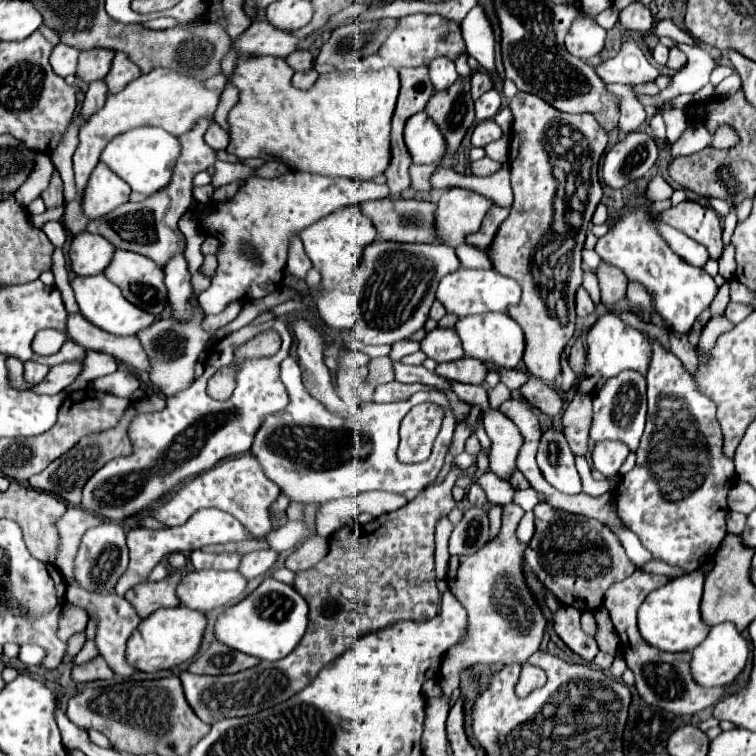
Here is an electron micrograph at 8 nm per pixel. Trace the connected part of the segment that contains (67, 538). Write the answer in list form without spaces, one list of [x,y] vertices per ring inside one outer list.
[[[68,506],[68,510],[62,514],[62,518],[58,518],[56,530],[60,536],[60,542],[58,542],[58,558],[54,560],[54,566],[60,570],[60,574],[64,576],[67,584],[70,584],[70,578],[74,578],[72,560],[76,556],[80,538],[84,536],[86,530],[98,526],[100,522],[102,520],[98,516],[90,514],[84,508],[74,508],[74,506]]]

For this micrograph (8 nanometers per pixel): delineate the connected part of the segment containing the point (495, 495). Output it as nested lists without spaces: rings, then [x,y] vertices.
[[[486,472],[482,474],[482,478],[478,478],[478,484],[486,490],[488,494],[488,500],[492,504],[510,504],[512,498],[514,498],[514,488],[510,486],[510,482],[498,478],[496,474],[492,472]]]

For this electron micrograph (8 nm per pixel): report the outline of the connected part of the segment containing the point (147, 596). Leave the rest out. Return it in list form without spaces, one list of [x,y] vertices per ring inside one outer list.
[[[172,572],[166,580],[160,582],[144,582],[140,586],[130,588],[124,598],[132,602],[134,610],[138,610],[140,618],[146,618],[158,608],[174,608],[178,606],[176,586],[182,578],[182,572]]]

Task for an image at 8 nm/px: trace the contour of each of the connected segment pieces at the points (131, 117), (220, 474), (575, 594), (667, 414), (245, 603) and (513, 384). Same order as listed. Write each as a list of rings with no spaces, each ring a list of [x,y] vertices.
[[[154,68],[152,72],[142,74],[134,82],[130,82],[118,94],[108,94],[102,110],[98,110],[98,114],[94,114],[94,118],[90,118],[90,122],[86,122],[80,128],[80,144],[74,152],[74,174],[76,174],[78,192],[84,190],[92,170],[98,164],[100,152],[110,142],[110,138],[138,126],[158,126],[174,136],[184,134],[196,124],[198,118],[204,116],[212,118],[218,100],[220,100],[220,92],[206,90],[200,80],[182,76],[168,68]]]
[[[242,454],[238,458],[222,460],[212,470],[202,472],[200,476],[188,480],[180,488],[182,490],[174,490],[174,492],[196,492],[196,494],[180,496],[180,498],[172,496],[160,508],[154,508],[154,512],[152,512],[154,518],[188,520],[200,508],[218,508],[218,510],[224,510],[224,512],[232,514],[234,518],[238,518],[256,538],[262,538],[272,528],[270,516],[268,516],[268,506],[280,496],[280,488],[276,482],[266,478],[266,474],[262,472],[262,466],[258,464],[258,460],[252,454]]]
[[[550,504],[534,506],[534,538],[524,550],[524,562],[536,578],[566,606],[594,612],[604,598],[604,592],[618,580],[628,578],[636,566],[626,556],[614,532],[596,518],[558,510]]]
[[[656,340],[652,344],[652,362],[646,374],[648,380],[648,420],[646,430],[636,452],[636,466],[624,474],[614,490],[616,512],[622,524],[638,534],[642,546],[652,552],[654,558],[668,562],[670,566],[682,568],[686,574],[702,568],[718,550],[726,532],[726,514],[728,514],[728,490],[736,480],[734,462],[726,458],[722,446],[724,436],[720,422],[716,418],[716,402],[706,398],[682,366],[682,362],[668,354]]]
[[[264,578],[264,582],[252,594],[248,594],[244,600],[218,614],[214,624],[214,638],[238,652],[270,662],[280,660],[294,650],[298,640],[304,636],[306,624],[306,600],[292,586],[278,582],[274,578]]]
[[[502,368],[500,370],[500,380],[514,392],[514,390],[520,390],[524,384],[526,384],[526,380],[530,378],[530,374],[526,374],[524,370],[520,370],[520,368],[514,368],[514,370],[506,370],[506,368]]]

